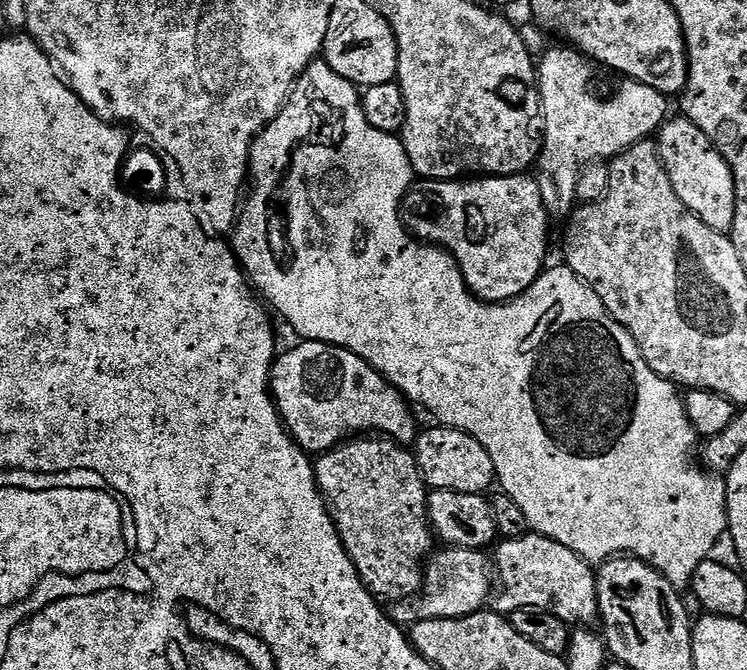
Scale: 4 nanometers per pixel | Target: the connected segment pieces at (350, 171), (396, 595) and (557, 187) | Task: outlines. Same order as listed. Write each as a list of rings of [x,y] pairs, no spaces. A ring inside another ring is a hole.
[[[313,62],[313,64],[305,70],[297,80],[296,85],[292,88],[292,93],[288,95],[288,102],[284,105],[277,116],[268,123],[260,133],[256,136],[256,141],[252,143],[252,152],[248,156],[248,167],[250,169],[250,191],[246,196],[246,203],[243,205],[240,218],[236,221],[234,231],[230,236],[232,250],[236,254],[237,261],[241,268],[244,269],[245,276],[248,277],[253,289],[271,307],[276,307],[275,315],[285,320],[294,331],[300,335],[301,341],[305,340],[321,340],[327,344],[333,344],[339,348],[350,350],[354,354],[358,354],[358,358],[362,358],[371,368],[377,368],[394,387],[403,392],[405,397],[413,405],[425,408],[432,416],[437,416],[439,423],[446,428],[457,428],[463,432],[469,432],[478,442],[482,442],[482,446],[486,446],[486,450],[490,454],[490,458],[494,462],[494,470],[496,471],[496,480],[498,481],[499,491],[505,496],[514,498],[514,502],[518,502],[518,507],[522,510],[522,514],[526,514],[526,522],[529,529],[537,536],[545,536],[554,542],[558,542],[562,546],[566,546],[566,550],[574,550],[574,554],[578,554],[593,566],[608,563],[613,558],[619,558],[623,555],[634,556],[637,560],[646,562],[654,570],[658,570],[666,578],[666,582],[673,584],[678,590],[684,590],[689,587],[694,578],[694,572],[698,570],[698,566],[702,566],[704,560],[709,559],[713,555],[712,552],[716,548],[716,543],[720,539],[725,539],[728,530],[728,485],[719,475],[713,474],[711,471],[705,470],[703,467],[696,468],[696,460],[698,464],[698,437],[696,430],[690,418],[688,411],[684,405],[681,393],[678,391],[677,385],[672,384],[669,380],[663,380],[658,374],[654,374],[654,370],[650,370],[650,366],[646,366],[646,358],[642,358],[642,354],[638,350],[638,346],[634,342],[632,335],[626,331],[618,322],[614,322],[614,318],[608,314],[606,306],[602,306],[602,298],[598,298],[598,294],[594,294],[594,290],[584,281],[578,278],[578,274],[574,274],[574,270],[570,270],[567,266],[560,268],[545,267],[538,279],[526,289],[521,296],[517,296],[514,300],[506,300],[503,302],[489,302],[487,300],[479,300],[474,293],[468,288],[468,283],[464,280],[462,270],[458,266],[458,262],[443,248],[431,243],[421,242],[408,231],[405,221],[402,219],[402,205],[414,183],[414,173],[412,163],[404,149],[403,139],[399,135],[383,132],[382,130],[374,130],[374,126],[370,126],[370,122],[366,122],[366,114],[360,105],[361,89],[357,85],[352,84],[346,78],[342,78],[334,69],[323,62]]]
[[[352,438],[345,443],[337,444],[331,452],[323,453],[315,461],[314,467],[320,492],[324,495],[324,499],[328,501],[328,507],[336,521],[336,529],[340,532],[346,554],[354,562],[354,566],[358,570],[361,580],[368,587],[368,591],[376,597],[377,601],[385,602],[384,600],[389,600],[389,605],[392,606],[413,599],[421,591],[422,565],[429,559],[430,553],[433,551],[432,540],[434,541],[434,529],[431,520],[428,519],[429,489],[425,485],[424,475],[420,473],[420,467],[415,455],[405,445],[397,444],[395,440],[387,438]]]
[[[571,46],[552,48],[538,60],[540,111],[544,146],[540,149],[538,179],[549,213],[573,211],[577,203],[578,167],[608,162],[642,140],[659,133],[669,119],[669,97],[636,80],[625,79],[624,85],[609,100],[592,93],[592,68],[587,56]]]

